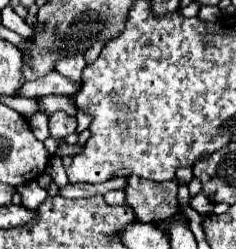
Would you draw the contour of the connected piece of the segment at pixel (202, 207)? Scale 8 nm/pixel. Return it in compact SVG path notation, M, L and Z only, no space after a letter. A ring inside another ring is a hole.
M197 194L195 198L191 198L191 206L193 206L201 216L207 216L207 214L213 212L213 204L211 204L209 198L203 196L203 194Z

